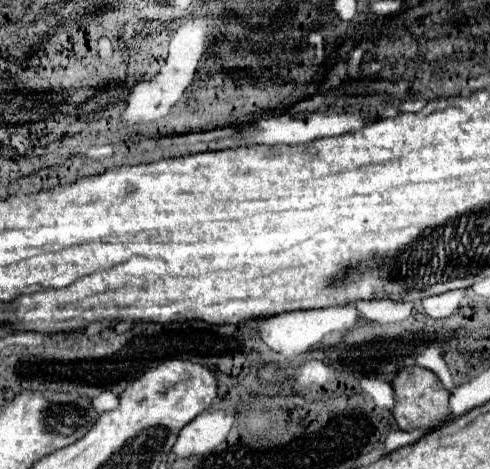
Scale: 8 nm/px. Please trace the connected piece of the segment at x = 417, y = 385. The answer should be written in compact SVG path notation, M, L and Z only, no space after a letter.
M412 366L412 368L398 370L396 378L392 380L392 390L394 390L394 398L396 398L392 416L394 416L396 424L400 426L400 430L410 432L416 428L436 428L450 414L450 408L448 408L450 392L442 386L442 382L436 378L436 374L430 372L428 368Z

